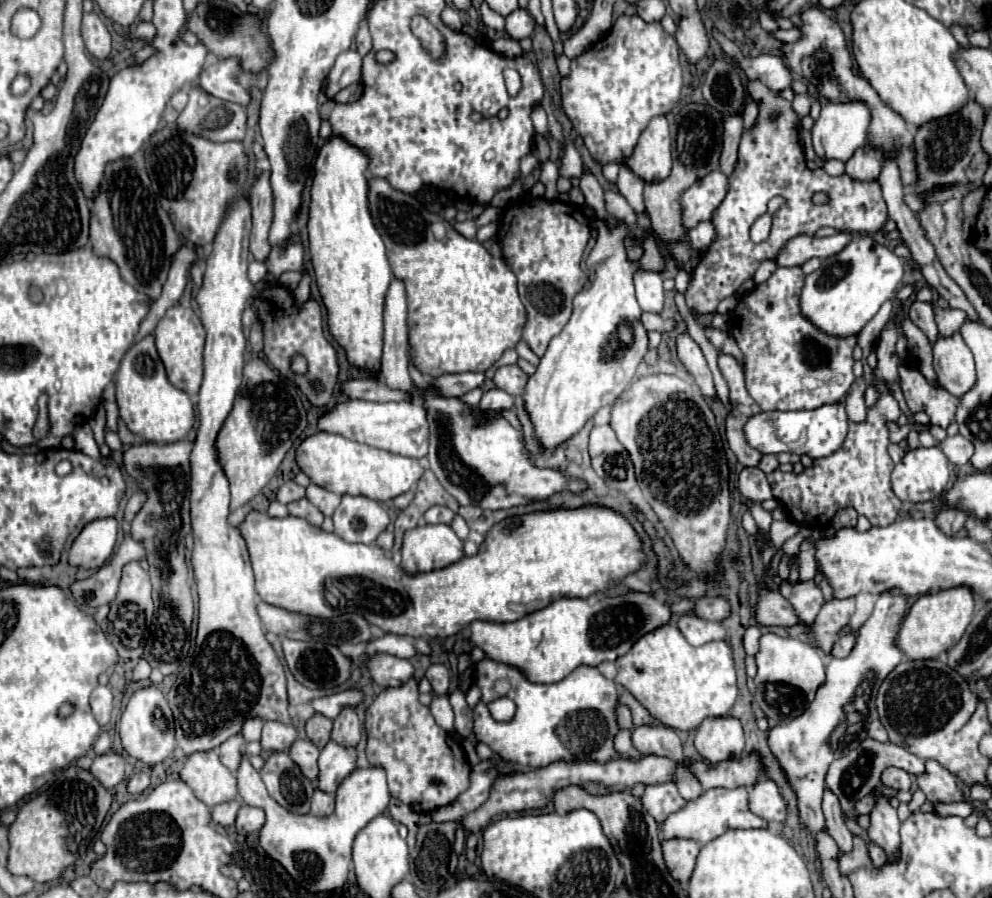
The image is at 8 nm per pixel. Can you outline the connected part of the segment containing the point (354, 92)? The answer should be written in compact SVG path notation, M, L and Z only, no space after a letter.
M354 83L354 85L342 89L342 91L336 95L336 103L352 103L352 101L356 101L360 95L362 95L362 85L360 85L360 83Z

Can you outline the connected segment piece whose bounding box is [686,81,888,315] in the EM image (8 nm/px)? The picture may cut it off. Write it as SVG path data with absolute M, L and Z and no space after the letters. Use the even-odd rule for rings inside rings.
M748 81L748 93L752 99L760 101L758 123L752 131L744 131L738 151L738 165L730 177L730 189L722 205L716 209L712 223L716 225L718 239L706 251L702 263L692 273L692 283L686 291L686 305L698 313L716 313L722 299L734 295L738 287L750 279L760 261L774 259L780 247L800 233L814 235L820 227L828 225L838 231L850 233L876 233L888 219L886 203L882 199L880 185L876 181L854 181L848 175L830 177L822 169L810 171L798 139L798 117L790 107L790 101L782 99L776 91L770 91L760 81ZM814 193L826 193L828 203L816 205L812 201ZM772 197L784 197L786 203L772 217L772 231L768 241L752 243L750 225L768 211L768 201Z

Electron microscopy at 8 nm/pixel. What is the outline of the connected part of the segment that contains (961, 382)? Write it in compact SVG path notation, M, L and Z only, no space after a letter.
M960 333L938 339L934 345L934 371L938 383L952 395L962 397L976 383L976 367L972 351L962 341Z

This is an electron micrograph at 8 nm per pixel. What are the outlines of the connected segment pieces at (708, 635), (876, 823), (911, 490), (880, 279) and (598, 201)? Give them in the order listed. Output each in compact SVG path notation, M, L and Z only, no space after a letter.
M686 613L678 619L678 629L682 631L682 635L688 639L690 645L700 647L708 641L716 641L716 639L724 639L726 631L722 627L722 623L716 621L706 621L694 613Z
M880 799L876 807L870 811L870 827L868 837L874 845L884 849L888 861L900 859L900 821L896 809L888 803L888 799Z
M918 447L904 455L892 471L892 489L904 503L938 497L950 479L948 459L940 447Z
M860 235L832 259L822 261L814 273L806 275L800 307L804 317L808 317L820 331L836 337L858 335L860 329L878 313L882 303L896 295L902 277L902 259L896 257L886 245L876 243L870 235Z
M584 167L584 173L580 177L580 189L586 197L586 205L590 205L600 219L610 219L604 209L604 189L598 185L596 177L590 173L588 167Z

